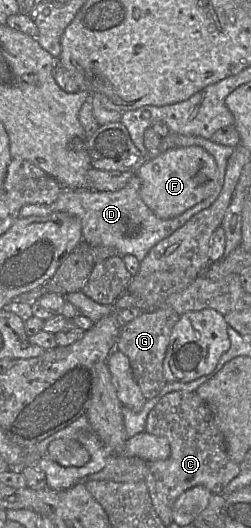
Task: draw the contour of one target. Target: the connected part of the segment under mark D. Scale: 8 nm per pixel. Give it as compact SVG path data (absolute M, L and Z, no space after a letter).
M168 133L161 139L156 150L149 151L148 159L154 158L168 149L188 146L200 146L211 154L218 169L218 180L214 192L202 202L186 210L181 215L161 219L143 202L140 196L140 179L137 174L133 175L126 186L118 191L94 191L91 189L62 189L59 197L51 204L26 204L20 211L22 218L29 216L47 216L54 212L64 211L80 219L82 225L83 241L89 246L111 247L116 255L134 255L139 261L161 240L169 237L177 229L182 227L194 215L209 208L218 198L224 184L227 163L234 148L224 146L199 136L185 136Z

